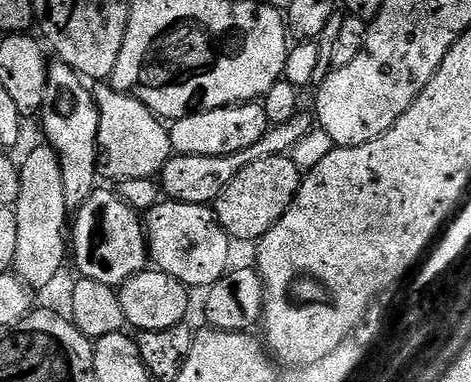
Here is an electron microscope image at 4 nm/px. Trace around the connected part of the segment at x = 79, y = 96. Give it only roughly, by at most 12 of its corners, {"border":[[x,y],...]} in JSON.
{"border":[[70,66],[48,67],[43,132],[68,213],[100,179],[98,106]]}

